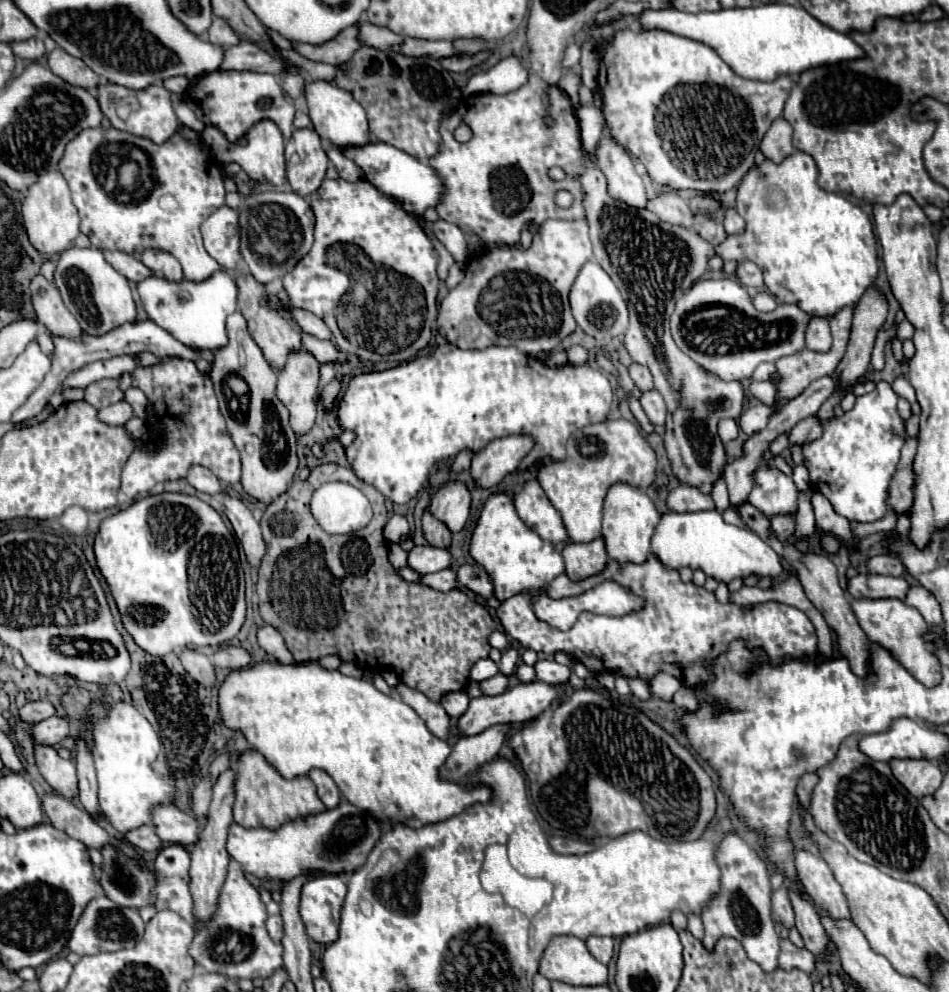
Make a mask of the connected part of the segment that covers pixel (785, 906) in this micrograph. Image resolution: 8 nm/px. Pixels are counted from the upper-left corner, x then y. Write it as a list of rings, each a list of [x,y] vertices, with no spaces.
[[[781,886],[779,890],[773,892],[773,896],[771,896],[771,906],[773,906],[773,912],[781,918],[781,922],[783,922],[785,928],[791,928],[791,926],[795,924],[793,908],[791,908],[789,894],[787,894],[787,888],[785,888],[785,886]]]

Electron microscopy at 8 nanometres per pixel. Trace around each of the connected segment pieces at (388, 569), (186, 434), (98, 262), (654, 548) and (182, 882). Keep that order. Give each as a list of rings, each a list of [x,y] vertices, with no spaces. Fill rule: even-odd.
[[[319,464],[317,468],[313,468],[307,480],[297,480],[291,490],[287,490],[287,494],[281,494],[275,502],[271,502],[261,518],[267,554],[263,556],[263,562],[259,566],[257,580],[259,612],[267,624],[281,632],[295,660],[307,662],[333,654],[343,662],[357,662],[359,668],[369,672],[381,672],[389,668],[403,684],[423,692],[429,700],[439,702],[445,694],[467,688],[471,666],[477,660],[489,656],[489,636],[495,630],[495,622],[485,610],[485,606],[467,598],[467,594],[459,588],[449,592],[437,592],[429,586],[401,580],[387,560],[387,542],[383,538],[385,520],[385,496],[375,486],[359,480],[353,470],[337,464]],[[331,480],[347,482],[359,488],[369,498],[373,506],[373,518],[367,528],[351,536],[329,536],[313,520],[309,512],[311,494],[321,484]]]
[[[177,356],[161,358],[153,366],[141,366],[131,376],[133,386],[143,390],[149,400],[147,426],[151,438],[143,440],[141,448],[135,448],[129,456],[121,474],[121,490],[129,498],[137,498],[159,482],[187,478],[191,466],[205,466],[219,480],[235,486],[241,478],[239,452],[227,434],[225,418],[217,406],[209,376],[201,372],[193,360],[183,360]]]
[[[69,248],[59,256],[55,268],[55,286],[61,292],[63,304],[79,322],[81,330],[89,336],[107,334],[127,322],[137,320],[137,306],[131,296],[129,282],[119,274],[105,258],[99,248]]]
[[[717,510],[709,512],[665,512],[659,520],[659,528],[655,530],[655,536],[651,540],[651,552],[659,562],[671,570],[691,568],[691,570],[703,570],[707,578],[715,578],[717,582],[731,582],[733,578],[747,578],[749,574],[755,574],[759,578],[779,578],[783,574],[783,564],[777,552],[761,540],[757,534],[725,524],[721,514]]]
[[[173,844],[163,848],[153,864],[159,878],[153,888],[155,908],[177,912],[187,922],[195,924],[195,916],[191,912],[193,900],[189,892],[189,852],[183,846]]]

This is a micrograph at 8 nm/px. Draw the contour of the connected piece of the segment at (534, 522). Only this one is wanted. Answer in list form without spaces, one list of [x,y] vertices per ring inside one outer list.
[[[529,480],[527,486],[515,496],[515,510],[519,518],[547,542],[567,542],[569,534],[561,520],[561,514],[553,508],[537,480]]]

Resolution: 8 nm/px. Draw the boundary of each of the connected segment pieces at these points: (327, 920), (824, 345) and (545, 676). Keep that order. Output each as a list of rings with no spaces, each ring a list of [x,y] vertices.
[[[337,874],[317,876],[303,884],[301,918],[309,938],[319,944],[331,944],[339,938],[339,920],[345,894],[347,884]]]
[[[811,318],[807,324],[807,330],[805,330],[805,344],[813,352],[829,352],[829,348],[831,348],[829,320]]]
[[[553,658],[537,660],[535,672],[537,672],[537,680],[547,682],[547,684],[565,684],[571,674],[571,670],[567,666],[557,664]]]

